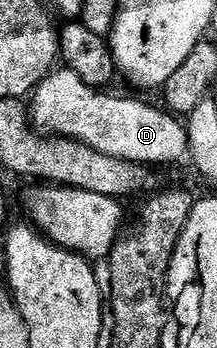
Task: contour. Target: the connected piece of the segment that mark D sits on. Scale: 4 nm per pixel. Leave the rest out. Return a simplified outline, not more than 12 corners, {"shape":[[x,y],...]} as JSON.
{"shape":[[61,67],[27,105],[42,135],[140,165],[188,154],[180,116]]}

